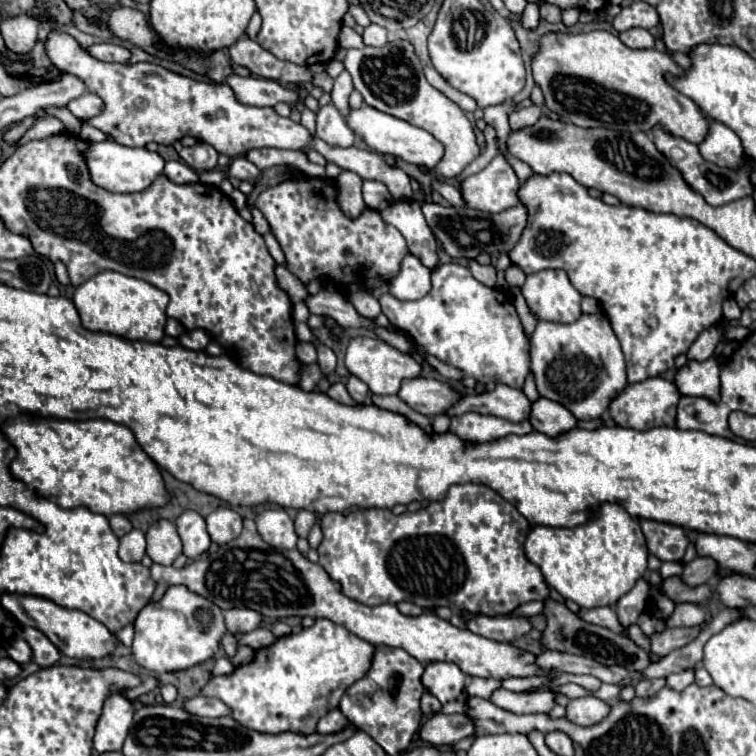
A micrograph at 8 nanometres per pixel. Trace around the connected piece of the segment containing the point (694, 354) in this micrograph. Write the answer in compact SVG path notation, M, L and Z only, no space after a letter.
M709 327L709 329L705 329L705 331L697 337L697 341L689 347L687 357L689 357L689 359L697 359L697 361L709 359L709 357L713 355L717 343L721 341L721 333L723 333L723 331L721 331L719 327Z

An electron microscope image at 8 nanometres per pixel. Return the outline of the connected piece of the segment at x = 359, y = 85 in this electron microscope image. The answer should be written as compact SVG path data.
M399 39L383 47L349 49L343 65L353 77L353 85L361 93L365 105L421 127L445 145L445 157L441 159L441 163L435 169L421 167L423 171L431 171L441 179L455 177L481 153L469 119L457 103L453 103L449 97L427 83L419 55L407 39Z

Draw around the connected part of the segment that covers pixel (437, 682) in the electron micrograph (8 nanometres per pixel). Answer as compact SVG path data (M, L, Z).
M427 663L421 675L423 687L435 695L441 703L455 701L469 684L471 677L463 673L455 663Z

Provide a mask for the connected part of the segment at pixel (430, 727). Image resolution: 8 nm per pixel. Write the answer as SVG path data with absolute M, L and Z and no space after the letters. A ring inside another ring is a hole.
M437 713L427 719L419 729L419 737L431 745L453 745L469 735L473 735L473 723L465 713Z

